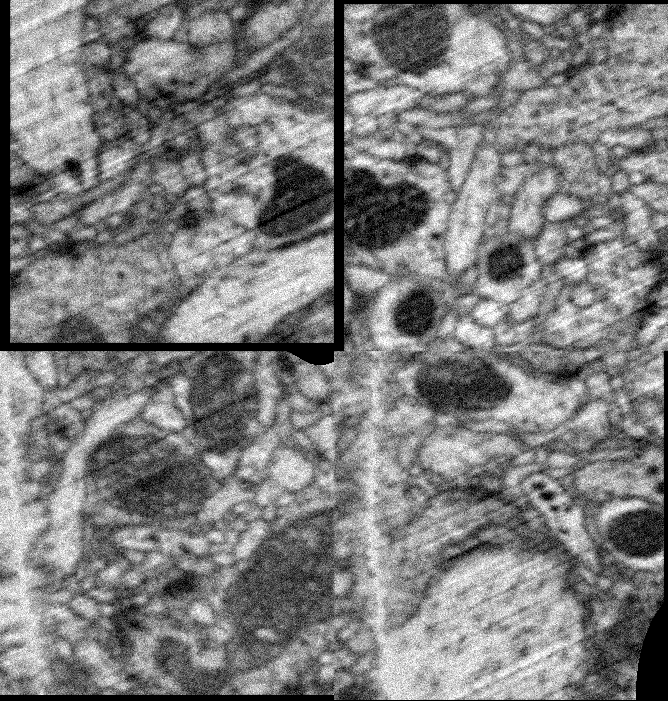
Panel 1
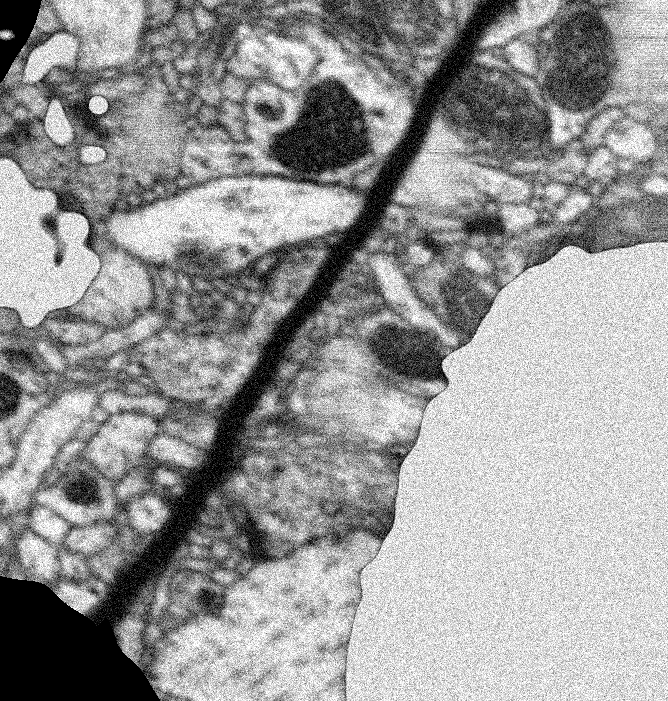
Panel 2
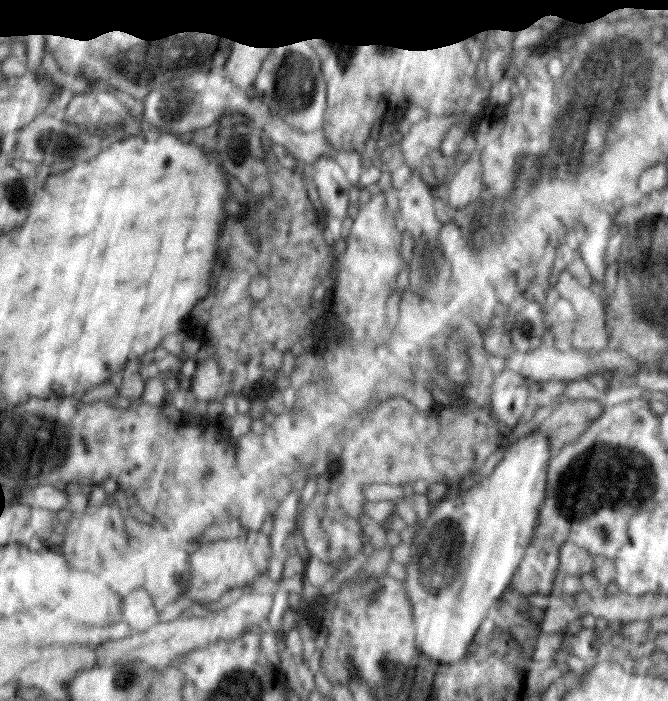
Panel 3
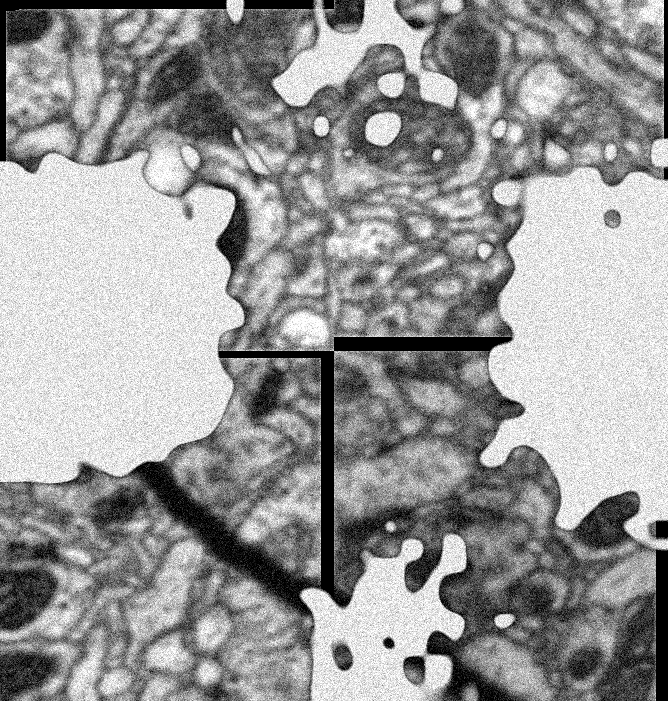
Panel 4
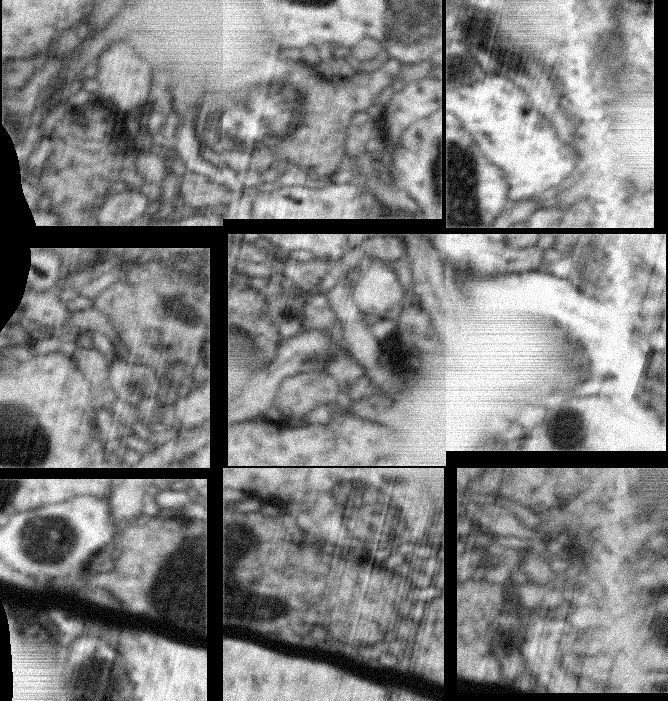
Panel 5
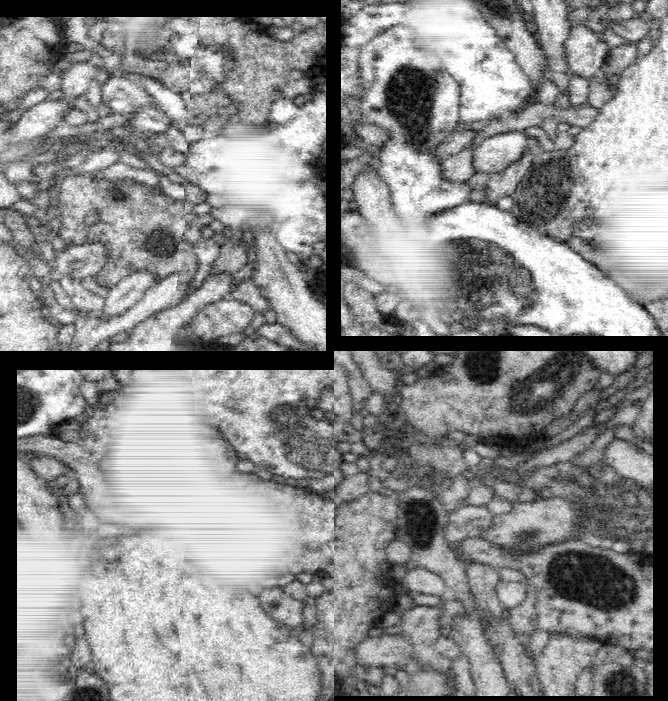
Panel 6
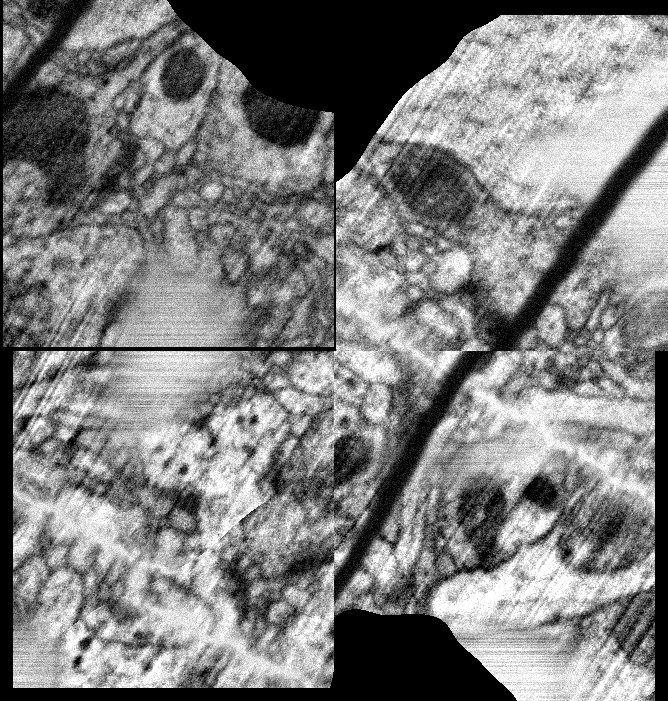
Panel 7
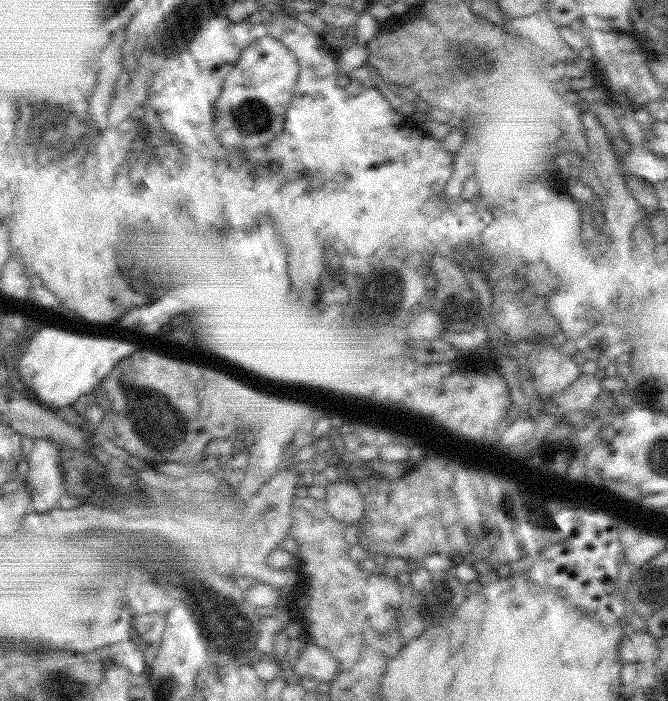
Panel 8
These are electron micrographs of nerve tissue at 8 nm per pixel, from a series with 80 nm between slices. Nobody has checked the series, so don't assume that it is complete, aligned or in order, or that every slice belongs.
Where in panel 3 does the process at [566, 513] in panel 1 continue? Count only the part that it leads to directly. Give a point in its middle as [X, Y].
[333, 185]

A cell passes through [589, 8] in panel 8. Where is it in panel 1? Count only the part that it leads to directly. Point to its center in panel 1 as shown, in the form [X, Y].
[288, 469]

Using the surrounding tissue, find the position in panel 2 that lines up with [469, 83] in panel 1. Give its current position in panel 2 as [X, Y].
[103, 301]

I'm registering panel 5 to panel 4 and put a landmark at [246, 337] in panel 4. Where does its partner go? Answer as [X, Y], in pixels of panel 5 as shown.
[435, 298]

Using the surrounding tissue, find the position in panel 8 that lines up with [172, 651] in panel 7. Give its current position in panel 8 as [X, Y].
[244, 52]

